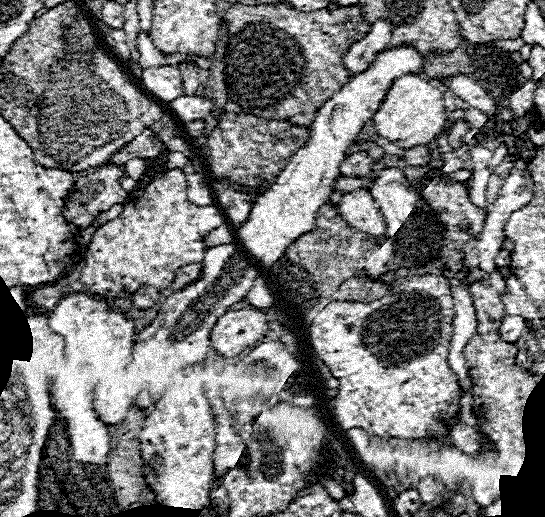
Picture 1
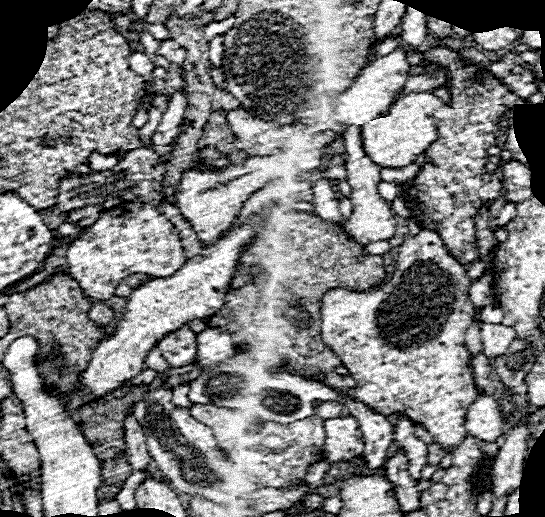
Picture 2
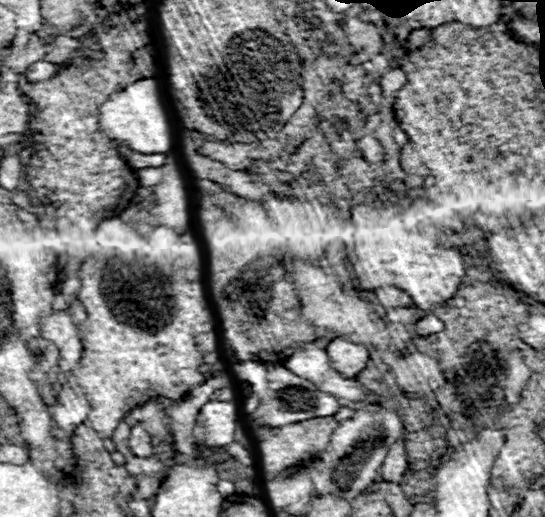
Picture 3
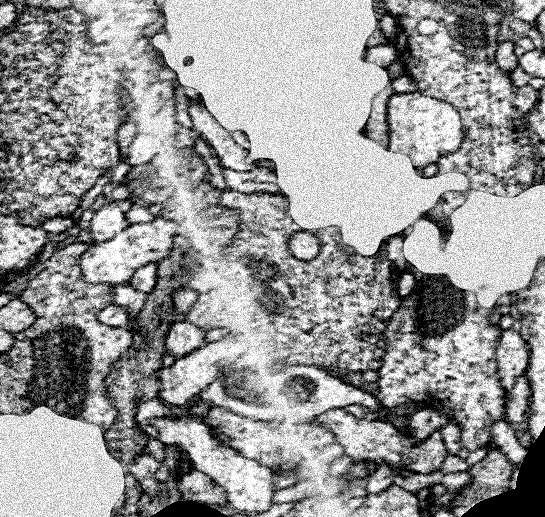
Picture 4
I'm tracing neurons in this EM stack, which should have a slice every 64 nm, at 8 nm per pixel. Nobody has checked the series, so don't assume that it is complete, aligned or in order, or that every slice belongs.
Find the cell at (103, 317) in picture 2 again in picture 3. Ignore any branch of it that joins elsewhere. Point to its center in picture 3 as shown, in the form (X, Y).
(429, 326)

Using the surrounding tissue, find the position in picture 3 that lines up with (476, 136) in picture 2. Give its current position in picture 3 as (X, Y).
(61, 123)

